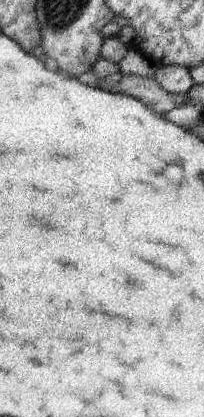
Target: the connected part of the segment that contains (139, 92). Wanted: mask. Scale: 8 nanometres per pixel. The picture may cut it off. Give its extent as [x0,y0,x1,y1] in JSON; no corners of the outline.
[110,74,186,116]

